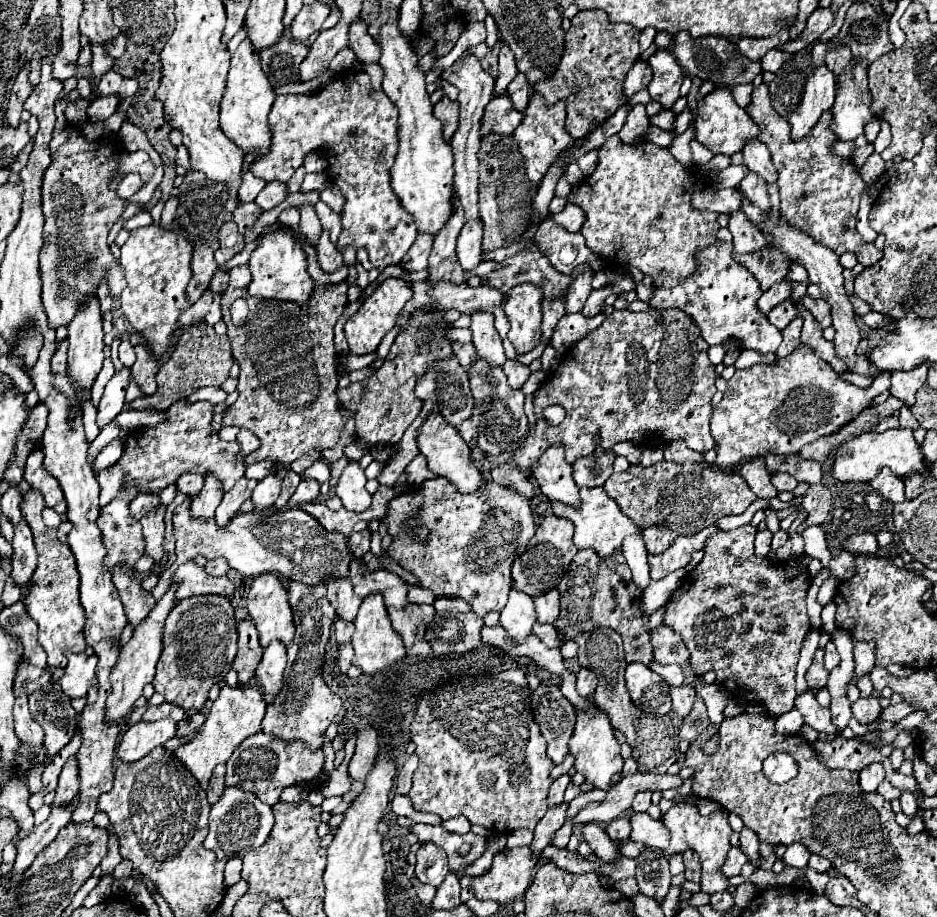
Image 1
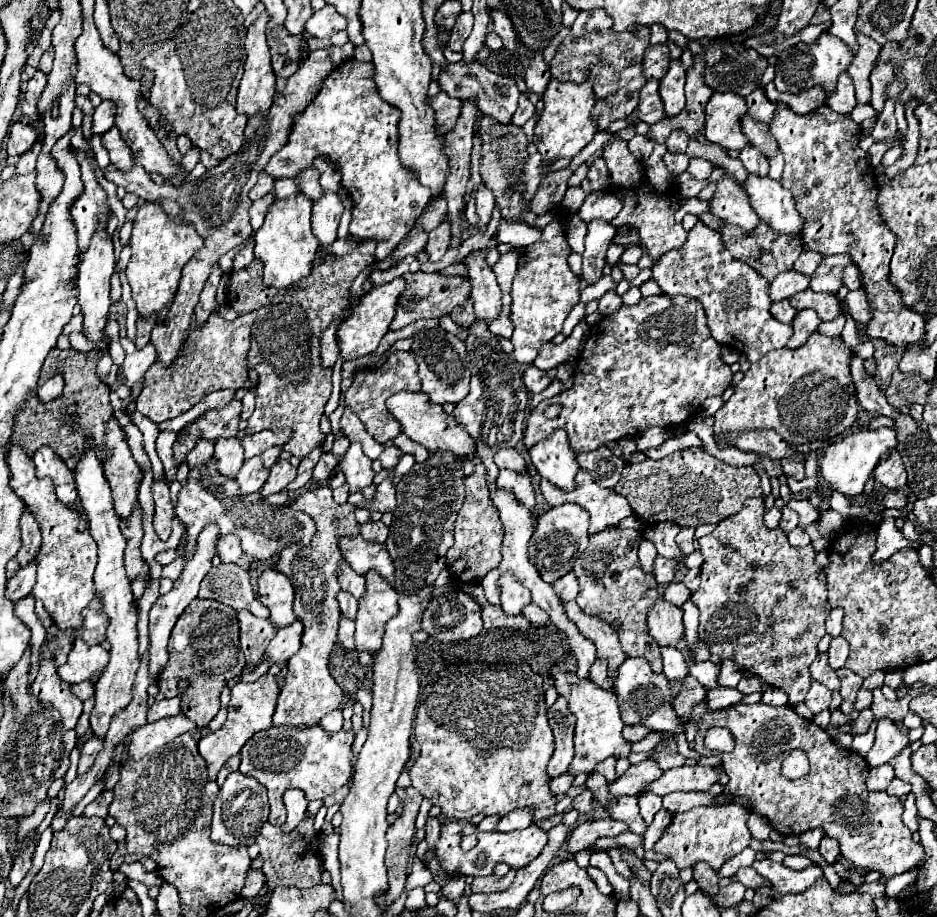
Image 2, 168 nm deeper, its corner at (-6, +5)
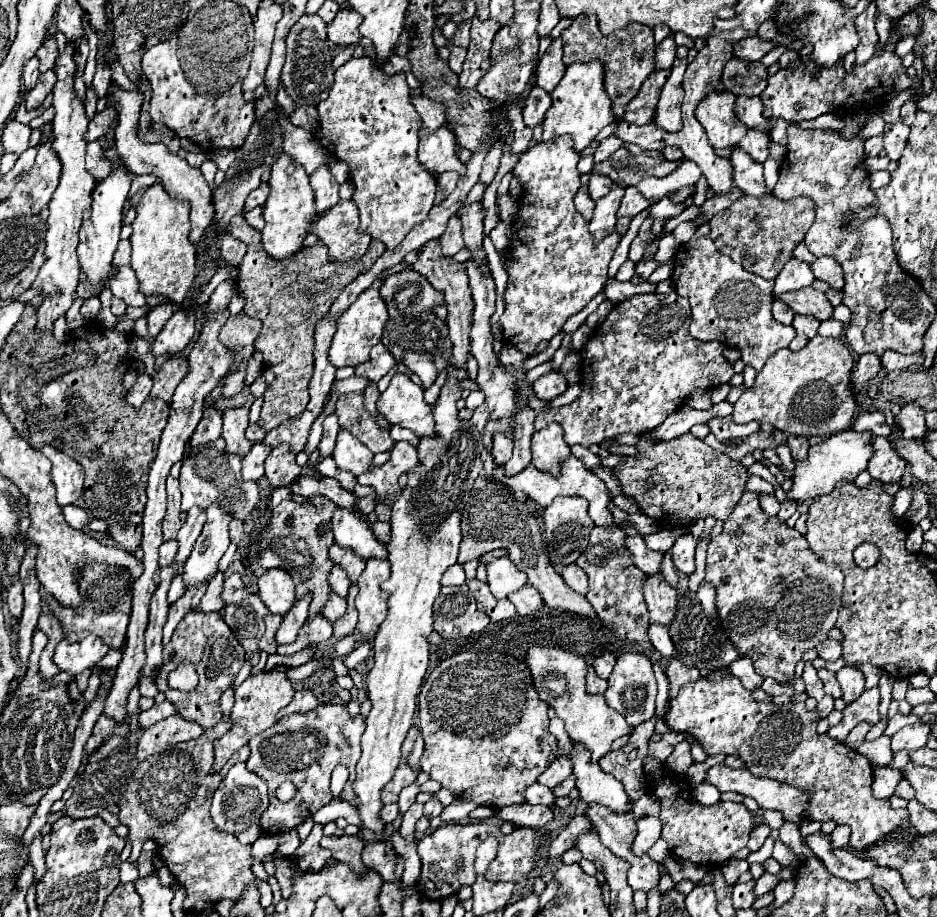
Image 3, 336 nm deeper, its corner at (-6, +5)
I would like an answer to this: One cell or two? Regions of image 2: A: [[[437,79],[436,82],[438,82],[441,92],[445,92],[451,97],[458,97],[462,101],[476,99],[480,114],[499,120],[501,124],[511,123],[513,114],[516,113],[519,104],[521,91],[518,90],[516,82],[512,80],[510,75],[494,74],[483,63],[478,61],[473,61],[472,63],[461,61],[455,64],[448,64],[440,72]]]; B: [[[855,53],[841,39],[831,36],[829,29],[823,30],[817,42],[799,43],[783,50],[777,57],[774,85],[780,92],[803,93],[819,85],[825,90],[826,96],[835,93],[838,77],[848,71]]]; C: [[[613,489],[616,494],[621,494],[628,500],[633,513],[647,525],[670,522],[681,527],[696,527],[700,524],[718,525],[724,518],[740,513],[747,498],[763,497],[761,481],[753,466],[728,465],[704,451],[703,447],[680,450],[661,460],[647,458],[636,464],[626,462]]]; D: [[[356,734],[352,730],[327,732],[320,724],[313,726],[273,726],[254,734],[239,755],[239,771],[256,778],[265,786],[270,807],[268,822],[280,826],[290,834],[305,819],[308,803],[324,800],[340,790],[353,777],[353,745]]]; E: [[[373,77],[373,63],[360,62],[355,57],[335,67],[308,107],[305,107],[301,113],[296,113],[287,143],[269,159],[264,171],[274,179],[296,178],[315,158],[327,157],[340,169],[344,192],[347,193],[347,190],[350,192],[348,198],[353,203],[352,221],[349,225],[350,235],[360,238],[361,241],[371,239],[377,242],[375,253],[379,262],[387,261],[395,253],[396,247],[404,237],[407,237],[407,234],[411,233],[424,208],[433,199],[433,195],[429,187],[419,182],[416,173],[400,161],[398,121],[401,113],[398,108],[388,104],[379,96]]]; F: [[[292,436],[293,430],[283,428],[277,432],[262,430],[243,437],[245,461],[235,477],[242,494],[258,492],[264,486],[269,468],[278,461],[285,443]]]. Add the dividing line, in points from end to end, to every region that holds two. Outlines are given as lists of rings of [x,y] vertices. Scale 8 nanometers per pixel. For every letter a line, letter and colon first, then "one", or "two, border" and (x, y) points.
A: one
B: one
C: one
D: two, border (309, 802), (299, 788), (288, 787), (281, 796), (281, 802), (286, 810), (281, 827)
E: one
F: two, border (245, 459), (254, 455), (260, 456), (263, 464), (268, 469)

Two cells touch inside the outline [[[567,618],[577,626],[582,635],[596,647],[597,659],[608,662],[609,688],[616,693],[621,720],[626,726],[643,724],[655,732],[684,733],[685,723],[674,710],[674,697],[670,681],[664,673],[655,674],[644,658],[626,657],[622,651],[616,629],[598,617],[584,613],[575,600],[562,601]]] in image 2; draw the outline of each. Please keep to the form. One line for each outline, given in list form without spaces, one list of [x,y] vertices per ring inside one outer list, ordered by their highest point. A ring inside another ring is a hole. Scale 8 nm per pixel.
[[[575,600],[562,601],[567,618],[577,626],[582,635],[596,647],[597,659],[608,662],[608,684],[614,683],[619,666],[626,660],[616,629],[598,617],[584,613]]]
[[[626,657],[624,663],[617,669],[614,683],[609,688],[616,693],[621,720],[626,726],[643,724],[655,732],[684,733],[685,723],[674,710],[674,697],[670,681],[664,673],[655,674],[649,662],[644,658]]]

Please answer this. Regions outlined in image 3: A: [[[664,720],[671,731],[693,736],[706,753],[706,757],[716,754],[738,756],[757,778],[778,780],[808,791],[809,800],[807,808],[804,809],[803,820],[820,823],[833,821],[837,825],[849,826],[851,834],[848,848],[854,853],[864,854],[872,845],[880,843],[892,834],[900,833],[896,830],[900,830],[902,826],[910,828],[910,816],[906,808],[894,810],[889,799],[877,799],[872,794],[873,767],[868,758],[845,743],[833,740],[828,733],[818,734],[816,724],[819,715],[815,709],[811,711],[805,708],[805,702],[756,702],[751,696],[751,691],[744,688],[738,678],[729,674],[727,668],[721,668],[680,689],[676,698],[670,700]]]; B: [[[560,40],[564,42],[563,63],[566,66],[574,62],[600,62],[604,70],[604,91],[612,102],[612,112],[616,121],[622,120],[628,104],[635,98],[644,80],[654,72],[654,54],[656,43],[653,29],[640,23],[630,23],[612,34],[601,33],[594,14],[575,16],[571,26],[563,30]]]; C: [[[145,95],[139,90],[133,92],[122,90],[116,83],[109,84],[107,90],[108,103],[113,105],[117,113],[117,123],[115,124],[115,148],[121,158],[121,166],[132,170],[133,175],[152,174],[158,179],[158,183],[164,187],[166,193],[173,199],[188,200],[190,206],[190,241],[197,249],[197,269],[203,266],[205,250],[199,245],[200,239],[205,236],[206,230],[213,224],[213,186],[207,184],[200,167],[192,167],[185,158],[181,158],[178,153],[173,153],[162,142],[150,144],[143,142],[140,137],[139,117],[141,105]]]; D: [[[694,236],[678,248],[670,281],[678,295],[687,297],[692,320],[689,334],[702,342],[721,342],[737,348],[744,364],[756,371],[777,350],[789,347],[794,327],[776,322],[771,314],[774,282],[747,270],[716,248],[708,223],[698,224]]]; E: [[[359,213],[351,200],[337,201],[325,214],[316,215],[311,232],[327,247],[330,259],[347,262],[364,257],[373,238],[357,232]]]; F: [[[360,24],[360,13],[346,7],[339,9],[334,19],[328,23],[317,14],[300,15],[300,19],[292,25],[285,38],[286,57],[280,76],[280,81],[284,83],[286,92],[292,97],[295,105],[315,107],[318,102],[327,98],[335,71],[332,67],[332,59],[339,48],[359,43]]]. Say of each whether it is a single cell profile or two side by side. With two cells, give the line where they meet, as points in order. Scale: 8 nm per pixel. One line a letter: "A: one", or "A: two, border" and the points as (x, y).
A: one
B: one
C: one
D: one
E: one
F: two, border (326, 23), (324, 27), (326, 37), (338, 48)

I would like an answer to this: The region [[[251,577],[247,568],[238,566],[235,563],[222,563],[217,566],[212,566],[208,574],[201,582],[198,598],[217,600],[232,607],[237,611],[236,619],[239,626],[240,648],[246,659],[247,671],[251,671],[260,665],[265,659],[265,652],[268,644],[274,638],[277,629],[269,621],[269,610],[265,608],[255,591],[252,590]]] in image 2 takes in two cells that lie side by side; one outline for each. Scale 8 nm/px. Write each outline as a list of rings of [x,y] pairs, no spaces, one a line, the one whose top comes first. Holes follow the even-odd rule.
[[[238,564],[212,566],[201,582],[198,598],[217,600],[235,611],[246,609],[257,618],[269,619],[269,610],[252,590],[250,580],[249,570]]]
[[[246,609],[237,611],[236,619],[239,626],[240,648],[246,659],[245,669],[251,671],[265,659],[268,644],[274,638],[277,629],[269,619],[257,618]]]

